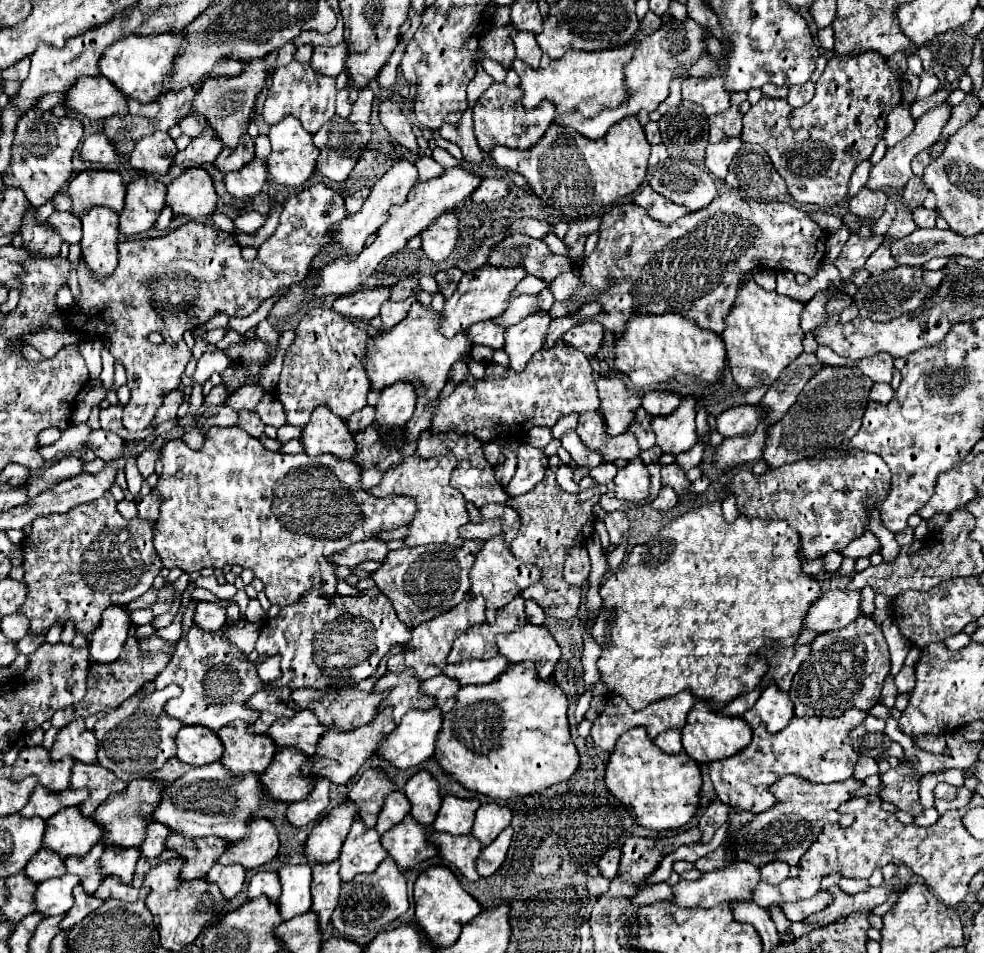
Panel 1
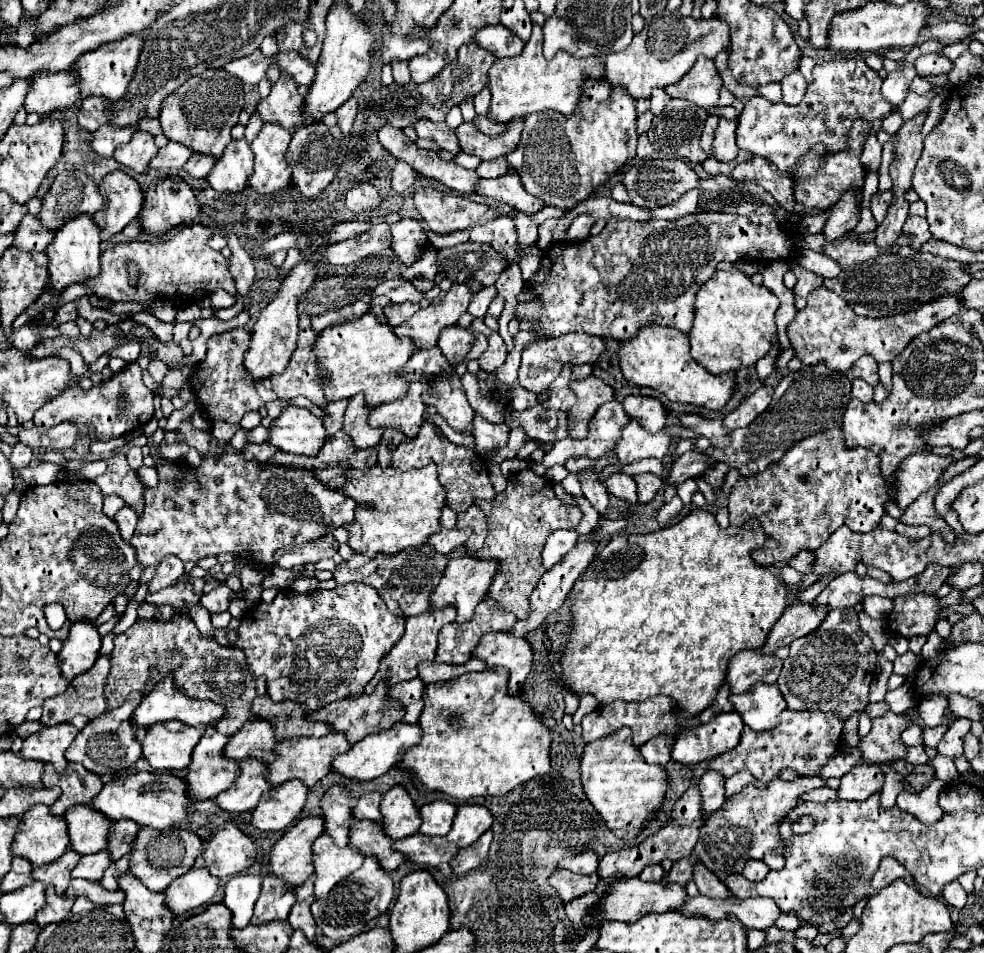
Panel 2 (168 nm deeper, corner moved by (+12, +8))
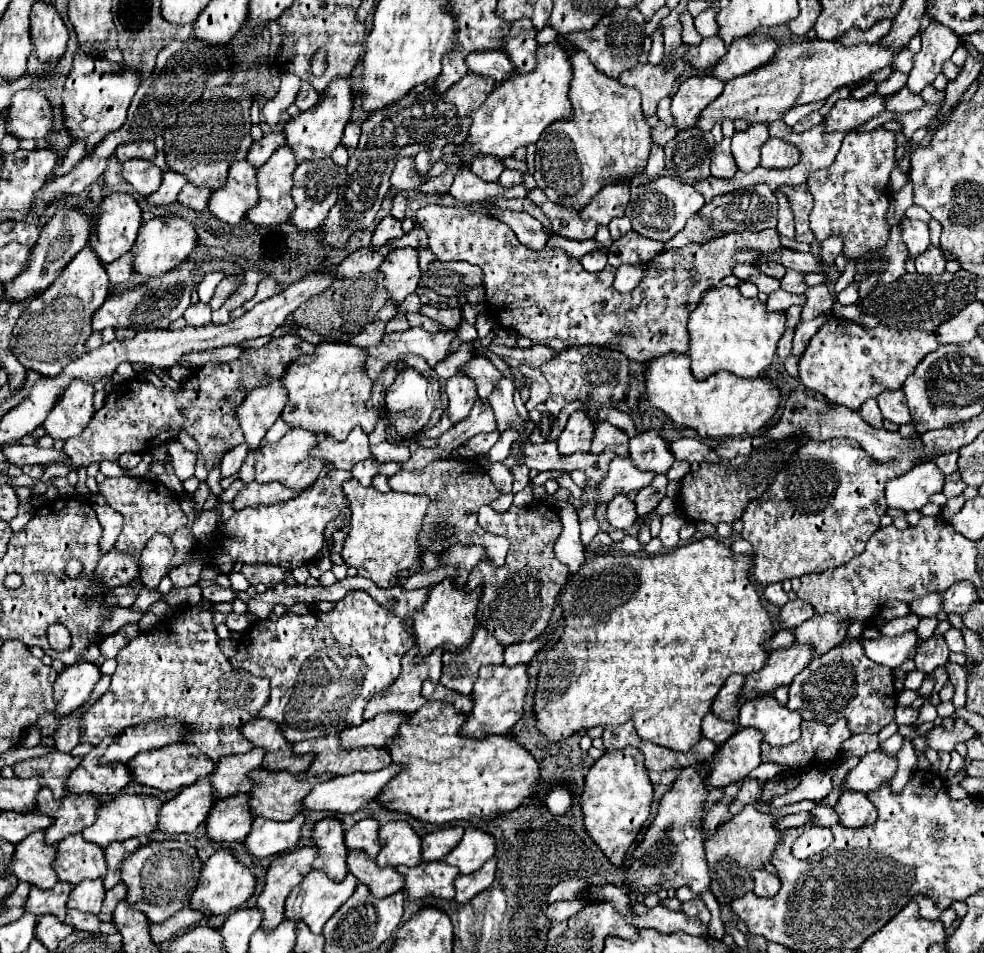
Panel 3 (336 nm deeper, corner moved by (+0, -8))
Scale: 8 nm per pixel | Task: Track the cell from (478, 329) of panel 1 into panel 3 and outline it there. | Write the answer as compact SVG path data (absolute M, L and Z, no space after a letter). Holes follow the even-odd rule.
M460 372L452 378L448 378L446 380L446 394L450 398L448 414L450 414L452 424L458 424L458 422L466 420L470 410L472 410L472 404L478 400L476 384L472 382L472 378L464 376Z

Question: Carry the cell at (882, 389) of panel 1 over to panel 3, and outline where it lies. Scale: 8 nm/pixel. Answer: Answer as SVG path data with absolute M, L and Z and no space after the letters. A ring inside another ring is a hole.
M866 400L860 408L860 416L874 428L882 426L882 414L880 414L880 408L878 408L876 400Z

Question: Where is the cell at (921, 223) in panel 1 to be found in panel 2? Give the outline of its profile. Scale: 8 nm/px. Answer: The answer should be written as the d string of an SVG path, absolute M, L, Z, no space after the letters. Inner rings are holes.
M908 216L906 224L904 224L904 234L912 238L912 244L910 244L912 250L918 250L924 242L928 242L932 238L926 218L920 218L920 216Z

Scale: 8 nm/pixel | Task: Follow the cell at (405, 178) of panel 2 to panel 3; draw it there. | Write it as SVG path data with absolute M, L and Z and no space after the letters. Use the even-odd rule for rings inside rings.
M396 194L396 198L394 198L394 206L392 206L390 214L392 214L394 218L402 220L402 218L406 216L406 208L408 208L408 198L406 198L404 194Z

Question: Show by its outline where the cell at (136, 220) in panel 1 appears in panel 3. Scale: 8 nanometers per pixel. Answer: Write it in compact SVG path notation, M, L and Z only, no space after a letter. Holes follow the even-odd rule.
M114 192L106 196L100 202L100 206L94 210L94 228L92 228L88 246L92 246L92 250L98 254L102 264L110 264L122 254L132 250L132 244L136 242L136 232L140 226L142 226L142 210L138 202L130 194Z

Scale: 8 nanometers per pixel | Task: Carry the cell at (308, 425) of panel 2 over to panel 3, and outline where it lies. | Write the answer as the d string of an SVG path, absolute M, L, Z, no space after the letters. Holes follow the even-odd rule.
M292 428L288 434L282 436L276 444L264 444L262 454L256 462L256 482L282 482L294 490L304 490L314 484L320 470L326 466L324 460L316 460L310 452L316 448L318 436L314 432L308 432L304 428Z

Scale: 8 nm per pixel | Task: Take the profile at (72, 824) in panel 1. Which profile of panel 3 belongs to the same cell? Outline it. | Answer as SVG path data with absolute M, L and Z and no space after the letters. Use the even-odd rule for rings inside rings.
M32 832L32 836L26 836L20 844L16 844L10 870L18 880L46 890L58 882L56 870L52 866L54 858L56 846L44 844L44 832Z

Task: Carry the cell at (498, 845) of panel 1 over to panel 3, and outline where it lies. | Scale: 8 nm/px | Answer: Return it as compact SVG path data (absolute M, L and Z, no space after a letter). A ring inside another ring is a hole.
M494 856L480 870L476 870L472 874L468 874L468 876L458 874L458 878L454 882L456 900L458 902L468 902L472 896L486 890L494 882L494 874L496 874L496 858Z

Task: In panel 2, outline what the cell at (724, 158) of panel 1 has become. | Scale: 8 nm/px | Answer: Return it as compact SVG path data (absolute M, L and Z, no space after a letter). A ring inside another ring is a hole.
M718 116L718 128L716 128L716 136L714 136L714 158L718 160L736 160L738 156L738 146L736 146L736 126L738 126L738 118L724 118Z

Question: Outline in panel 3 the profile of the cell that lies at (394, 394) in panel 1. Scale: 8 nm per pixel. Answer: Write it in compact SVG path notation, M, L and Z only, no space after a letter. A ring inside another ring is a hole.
M354 428L344 442L332 440L330 436L320 436L318 446L312 450L312 456L332 462L338 470L352 470L354 464L372 456L368 434L364 434L362 428Z

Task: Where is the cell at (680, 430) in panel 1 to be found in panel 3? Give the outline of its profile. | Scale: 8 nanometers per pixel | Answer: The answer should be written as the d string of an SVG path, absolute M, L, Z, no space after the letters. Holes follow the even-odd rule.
M616 456L610 462L610 470L598 488L586 484L582 502L592 500L598 504L610 504L616 494L628 494L630 490L640 490L654 480L654 472L640 472L630 456Z

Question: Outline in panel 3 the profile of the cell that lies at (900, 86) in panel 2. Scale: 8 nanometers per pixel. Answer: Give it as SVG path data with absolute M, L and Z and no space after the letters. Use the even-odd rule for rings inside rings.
M932 20L932 24L922 32L922 48L914 56L914 68L908 76L908 88L914 94L920 94L926 84L932 84L932 80L940 74L944 60L952 56L952 52L958 48L960 38L940 22Z

